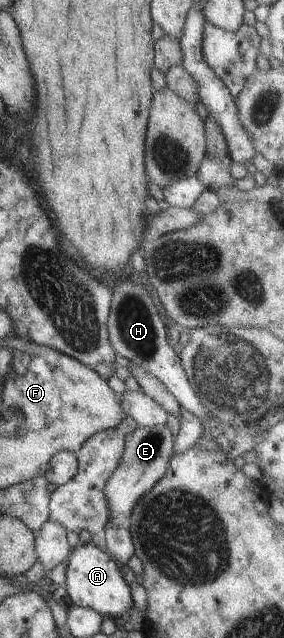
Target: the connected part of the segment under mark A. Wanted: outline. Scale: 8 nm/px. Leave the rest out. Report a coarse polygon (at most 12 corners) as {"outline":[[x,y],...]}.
{"outline":[[92,543],[71,549],[64,587],[72,604],[103,618],[132,605],[112,557]]}

